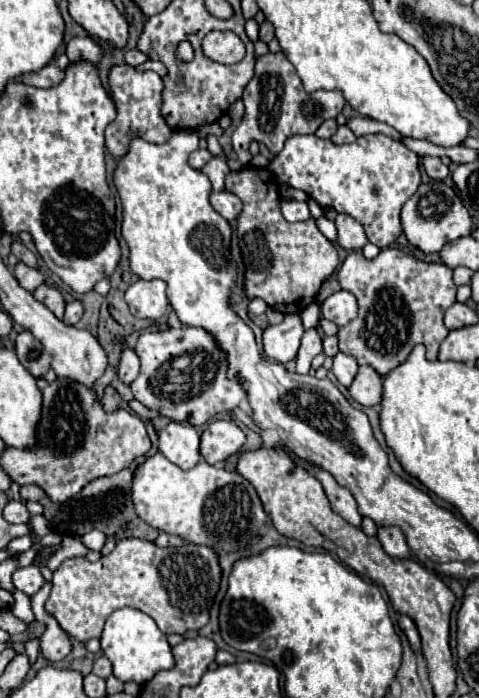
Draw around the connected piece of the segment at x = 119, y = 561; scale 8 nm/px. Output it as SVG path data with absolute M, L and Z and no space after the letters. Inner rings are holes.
M127 538L117 542L109 556L89 562L87 558L69 558L53 572L51 594L45 602L45 610L55 616L59 626L75 640L87 642L99 638L107 616L123 606L133 606L149 614L163 634L185 634L187 630L199 630L209 622L209 608L219 590L221 568L217 554L209 546L189 544L189 562L177 548L167 548L165 556L153 542L139 538Z

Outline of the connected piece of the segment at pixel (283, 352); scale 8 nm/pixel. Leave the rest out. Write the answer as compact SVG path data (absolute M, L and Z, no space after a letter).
M285 314L285 320L263 330L263 350L267 358L285 364L297 356L303 336L303 324L299 314Z

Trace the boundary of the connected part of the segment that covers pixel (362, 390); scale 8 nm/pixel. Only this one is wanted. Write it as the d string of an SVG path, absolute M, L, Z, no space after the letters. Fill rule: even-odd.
M359 366L359 372L349 388L349 394L361 406L377 406L383 396L381 376L371 366Z

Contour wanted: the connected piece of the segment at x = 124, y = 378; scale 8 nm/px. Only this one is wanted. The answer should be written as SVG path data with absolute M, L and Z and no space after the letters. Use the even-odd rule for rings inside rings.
M123 350L121 352L121 360L119 360L119 370L117 376L121 382L131 384L139 374L139 358L133 350Z

